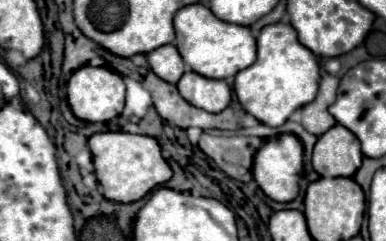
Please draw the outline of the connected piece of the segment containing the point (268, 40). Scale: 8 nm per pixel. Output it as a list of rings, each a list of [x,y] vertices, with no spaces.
[[[286,22],[264,26],[258,36],[258,60],[236,74],[234,92],[242,108],[266,126],[282,126],[288,116],[312,102],[318,92],[320,66],[316,56],[304,48],[296,36],[296,30]]]

